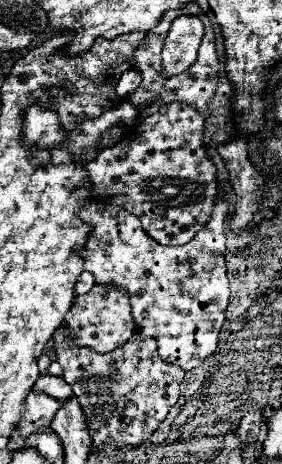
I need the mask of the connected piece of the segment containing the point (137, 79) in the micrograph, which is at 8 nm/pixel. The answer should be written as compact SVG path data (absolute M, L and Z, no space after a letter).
M131 69L131 71L127 71L127 73L121 75L121 79L119 79L119 83L117 83L117 95L119 95L119 97L127 97L127 95L133 93L135 87L139 87L139 85L141 85L141 73L135 71L135 69Z

